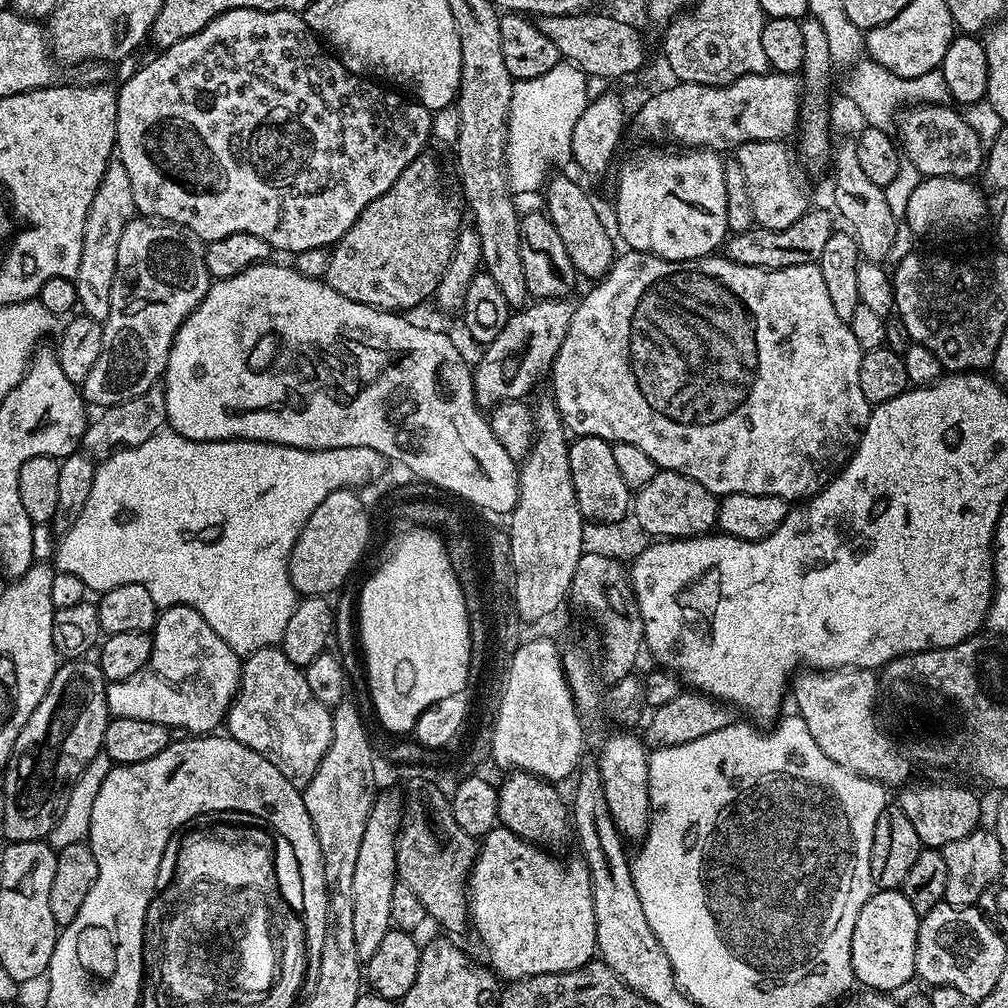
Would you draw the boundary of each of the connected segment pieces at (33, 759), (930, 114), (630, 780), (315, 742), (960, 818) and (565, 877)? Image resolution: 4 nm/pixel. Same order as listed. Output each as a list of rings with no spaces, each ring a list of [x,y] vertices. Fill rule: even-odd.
[[[68,658],[57,667],[50,682],[50,690],[38,702],[34,714],[18,734],[12,758],[4,776],[4,832],[9,841],[44,840],[52,833],[62,810],[66,810],[70,790],[78,782],[80,775],[90,766],[92,759],[104,746],[106,726],[110,719],[106,694],[108,684],[105,681],[99,663],[88,658]]]
[[[922,103],[905,107],[894,121],[894,132],[907,163],[909,160],[921,172],[921,177],[941,176],[972,180],[975,172],[977,175],[983,169],[986,146],[978,138],[974,126],[966,122],[963,111],[948,107],[947,103]]]
[[[616,730],[600,744],[600,756],[595,757],[596,765],[602,774],[602,788],[606,790],[606,806],[610,810],[610,818],[620,831],[625,841],[643,841],[648,832],[648,821],[652,819],[652,803],[650,802],[650,770],[648,769],[649,749],[643,739],[632,730]]]
[[[263,648],[243,657],[240,689],[228,708],[226,732],[250,746],[266,762],[274,762],[294,787],[303,790],[318,770],[332,737],[332,709],[314,698],[304,670],[279,648]]]
[[[924,784],[921,788],[908,786],[898,800],[898,807],[918,834],[921,845],[926,848],[943,850],[950,842],[966,838],[966,834],[977,831],[980,824],[980,800],[968,788],[960,784]]]
[[[499,826],[491,828],[487,834],[479,841],[476,861],[472,867],[472,875],[468,877],[468,915],[470,917],[471,931],[476,931],[476,936],[480,939],[480,944],[484,947],[484,952],[488,955],[487,963],[501,981],[511,982],[523,980],[525,976],[545,976],[555,972],[574,972],[587,964],[589,960],[597,955],[596,947],[596,923],[594,922],[594,902],[592,901],[592,883],[590,874],[583,859],[559,860],[556,854],[545,850],[543,847],[530,844],[523,840],[518,834],[514,834],[508,828]]]

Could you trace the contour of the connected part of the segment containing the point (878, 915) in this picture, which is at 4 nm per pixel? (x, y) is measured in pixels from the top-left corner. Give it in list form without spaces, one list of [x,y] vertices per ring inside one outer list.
[[[876,890],[869,896],[868,901],[858,910],[858,922],[854,922],[854,934],[852,935],[852,975],[860,980],[865,989],[873,992],[892,994],[895,988],[908,984],[916,976],[916,951],[918,950],[918,930],[920,929],[921,913],[910,906],[903,891],[900,890]]]

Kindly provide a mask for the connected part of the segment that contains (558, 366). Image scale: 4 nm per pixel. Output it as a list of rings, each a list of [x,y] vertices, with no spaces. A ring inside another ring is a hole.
[[[628,250],[625,253],[625,256],[624,253],[617,255],[607,276],[593,283],[592,289],[578,300],[570,318],[570,330],[566,330],[566,338],[562,338],[562,346],[552,363],[551,395],[565,429],[576,436],[631,442],[654,458],[657,469],[686,474],[686,478],[702,482],[702,486],[718,498],[730,494],[766,494],[800,502],[822,491],[856,453],[864,427],[868,425],[870,405],[866,394],[862,394],[862,386],[858,386],[858,370],[864,352],[858,346],[848,321],[838,318],[834,311],[819,263],[759,268],[738,266],[738,262],[730,262],[723,254],[702,256],[699,260],[663,260],[649,252]]]

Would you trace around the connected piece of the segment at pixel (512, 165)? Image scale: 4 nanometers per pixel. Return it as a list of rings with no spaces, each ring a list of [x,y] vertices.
[[[561,62],[541,77],[517,80],[512,85],[510,114],[508,115],[508,137],[506,138],[506,170],[508,186],[513,193],[536,192],[545,187],[548,170],[555,164],[572,160],[574,126],[582,118],[590,99],[589,77],[581,68]]]

